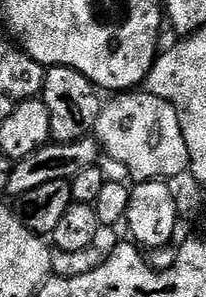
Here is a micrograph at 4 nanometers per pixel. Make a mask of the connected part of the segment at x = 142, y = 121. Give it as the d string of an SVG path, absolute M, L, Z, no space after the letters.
M128 90L110 99L100 107L93 136L105 156L116 160L132 176L132 181L167 182L172 179L170 176L188 171L185 134L173 105L146 90Z

